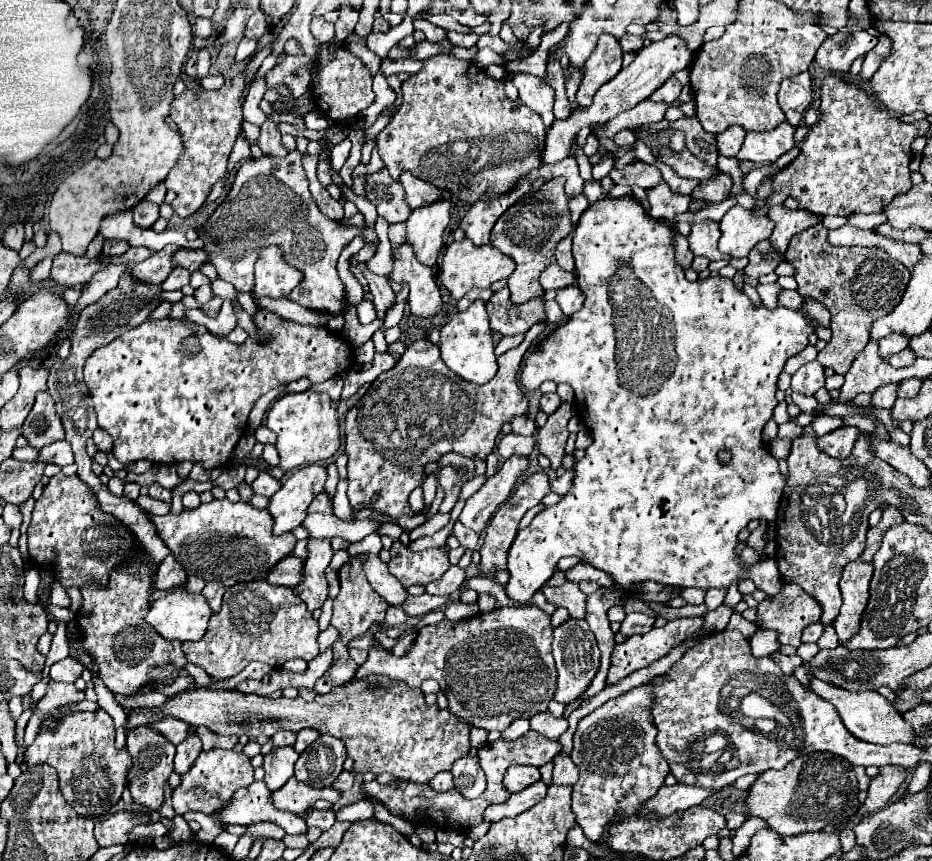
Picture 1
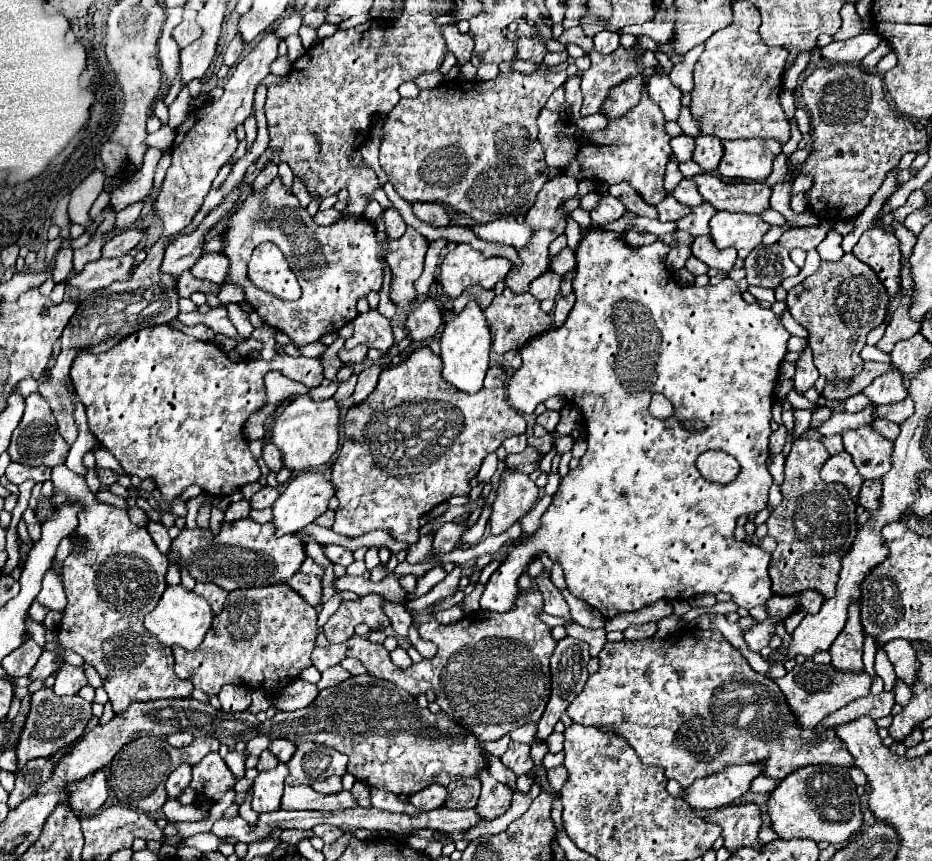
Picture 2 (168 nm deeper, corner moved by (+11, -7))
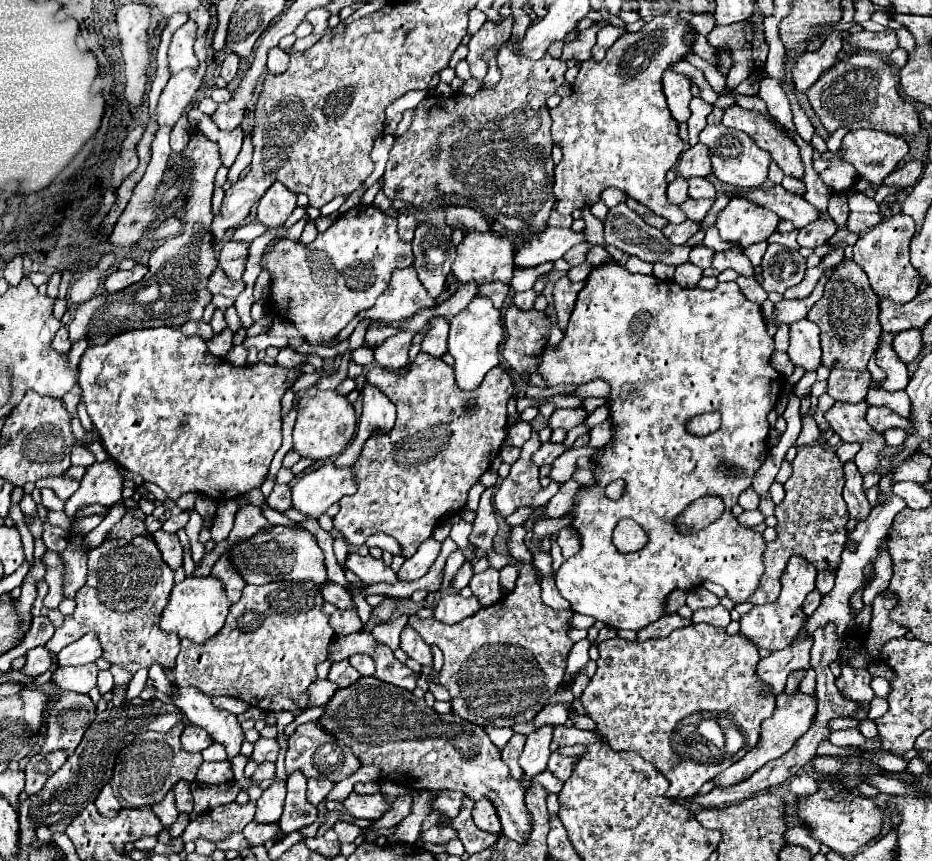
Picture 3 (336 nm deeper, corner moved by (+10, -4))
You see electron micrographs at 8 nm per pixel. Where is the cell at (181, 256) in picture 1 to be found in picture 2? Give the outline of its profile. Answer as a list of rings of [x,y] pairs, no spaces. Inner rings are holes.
[[[202,253],[196,265],[190,267],[190,273],[198,279],[220,285],[224,281],[224,273],[228,273],[228,259],[222,253]]]

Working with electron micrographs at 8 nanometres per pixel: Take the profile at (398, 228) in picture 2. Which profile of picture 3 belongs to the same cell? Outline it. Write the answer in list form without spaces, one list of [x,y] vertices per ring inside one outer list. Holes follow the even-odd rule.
[[[401,212],[399,214],[399,234],[405,242],[413,240],[413,232],[417,228],[417,220],[409,214],[409,212]]]

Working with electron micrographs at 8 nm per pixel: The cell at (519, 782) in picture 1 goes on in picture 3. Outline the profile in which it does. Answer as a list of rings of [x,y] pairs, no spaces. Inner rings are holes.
[[[481,798],[479,802],[475,802],[475,806],[473,806],[473,822],[481,830],[495,832],[495,834],[501,832],[501,824],[499,824],[497,812],[493,810],[493,804],[487,798]]]

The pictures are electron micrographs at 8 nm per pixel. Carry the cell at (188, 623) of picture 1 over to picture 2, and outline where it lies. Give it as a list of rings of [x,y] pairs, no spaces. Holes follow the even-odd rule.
[[[182,585],[176,587],[166,587],[164,595],[160,597],[158,605],[154,607],[154,611],[150,611],[144,619],[144,627],[166,647],[184,647],[186,651],[196,649],[202,639],[204,633],[208,631],[210,623],[212,623],[212,609],[208,605],[206,599],[198,597],[194,591],[186,591]]]

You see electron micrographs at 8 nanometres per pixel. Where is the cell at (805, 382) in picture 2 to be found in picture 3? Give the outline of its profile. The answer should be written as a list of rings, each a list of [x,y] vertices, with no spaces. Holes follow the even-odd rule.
[[[803,318],[791,324],[787,354],[795,366],[803,366],[807,372],[821,364],[819,328],[811,320]]]

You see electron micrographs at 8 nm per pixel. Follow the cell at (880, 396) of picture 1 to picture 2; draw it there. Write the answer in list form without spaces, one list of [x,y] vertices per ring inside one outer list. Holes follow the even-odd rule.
[[[892,369],[892,373],[886,373],[884,377],[878,377],[876,381],[872,381],[864,391],[862,391],[874,405],[882,405],[882,403],[896,403],[902,401],[908,393],[902,381],[902,375]]]

